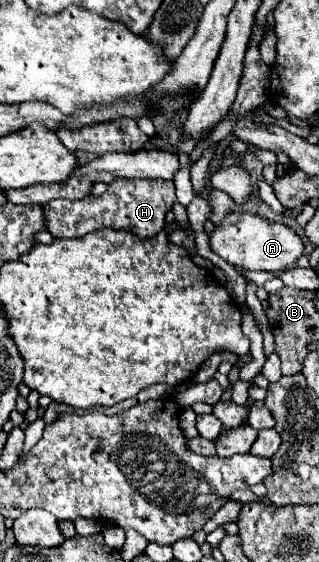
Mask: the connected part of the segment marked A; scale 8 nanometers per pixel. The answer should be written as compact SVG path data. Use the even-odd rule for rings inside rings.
M237 210L229 212L221 220L221 224L215 224L215 230L209 234L209 246L231 266L241 266L245 270L265 270L265 272L287 270L303 254L303 242L291 228L277 222L267 222L257 214Z

